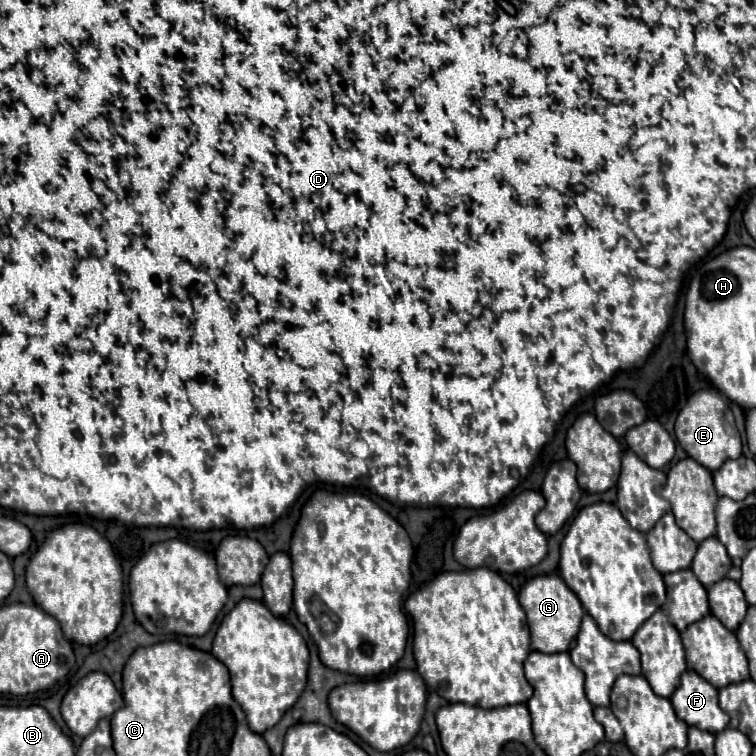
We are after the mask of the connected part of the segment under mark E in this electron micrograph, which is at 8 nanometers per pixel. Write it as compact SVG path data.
M698 390L696 394L692 394L688 398L688 404L680 410L674 430L680 446L688 452L688 456L704 464L704 468L708 470L716 470L724 460L742 454L742 442L734 424L734 416L716 390Z

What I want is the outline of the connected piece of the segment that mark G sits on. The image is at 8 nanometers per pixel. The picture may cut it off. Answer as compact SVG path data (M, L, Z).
M558 574L536 576L520 590L518 598L528 618L528 630L532 640L530 648L538 652L566 652L580 630L584 608L578 596L564 584L564 580Z

